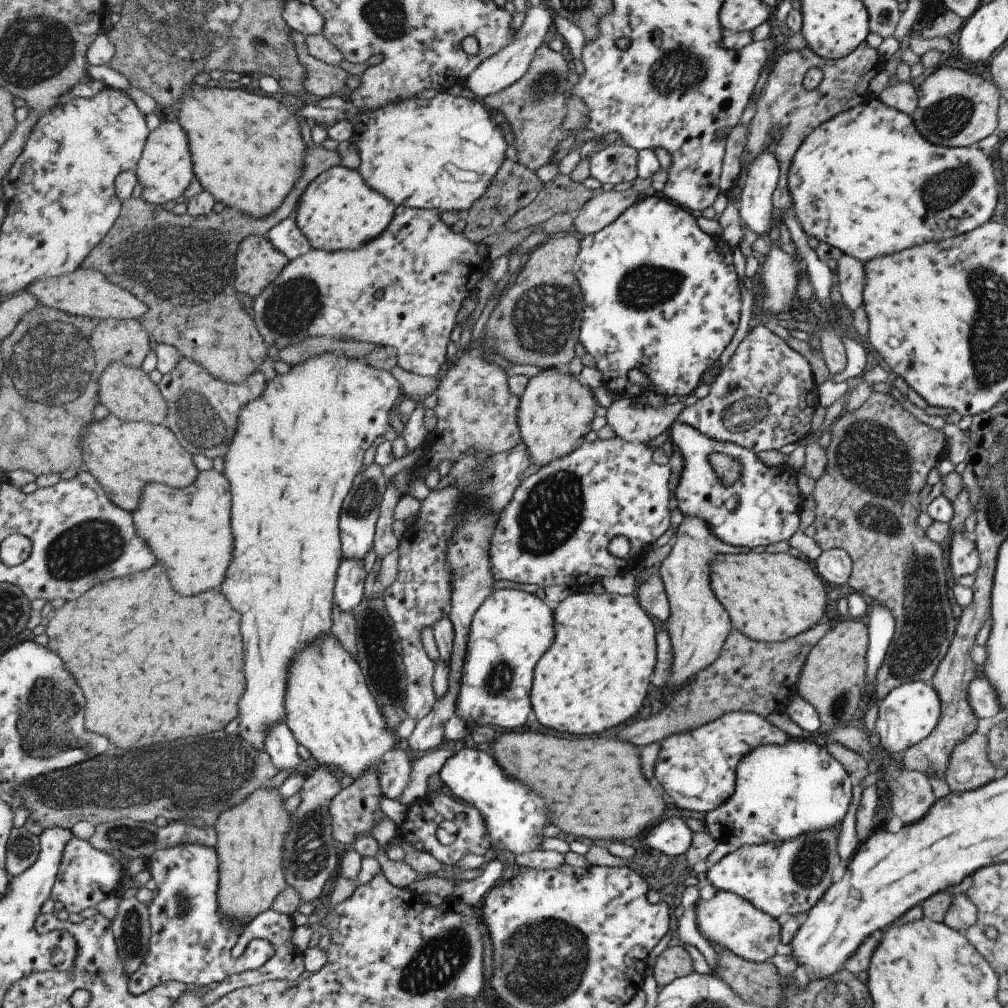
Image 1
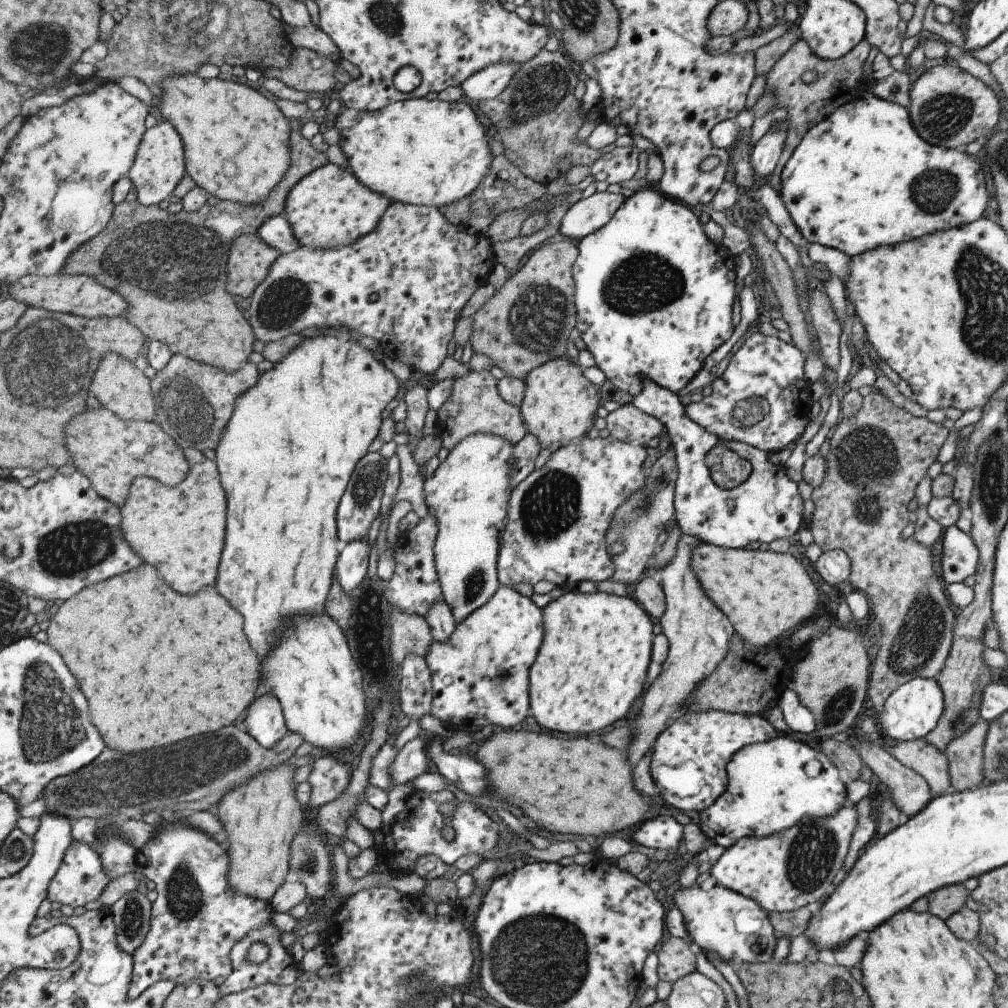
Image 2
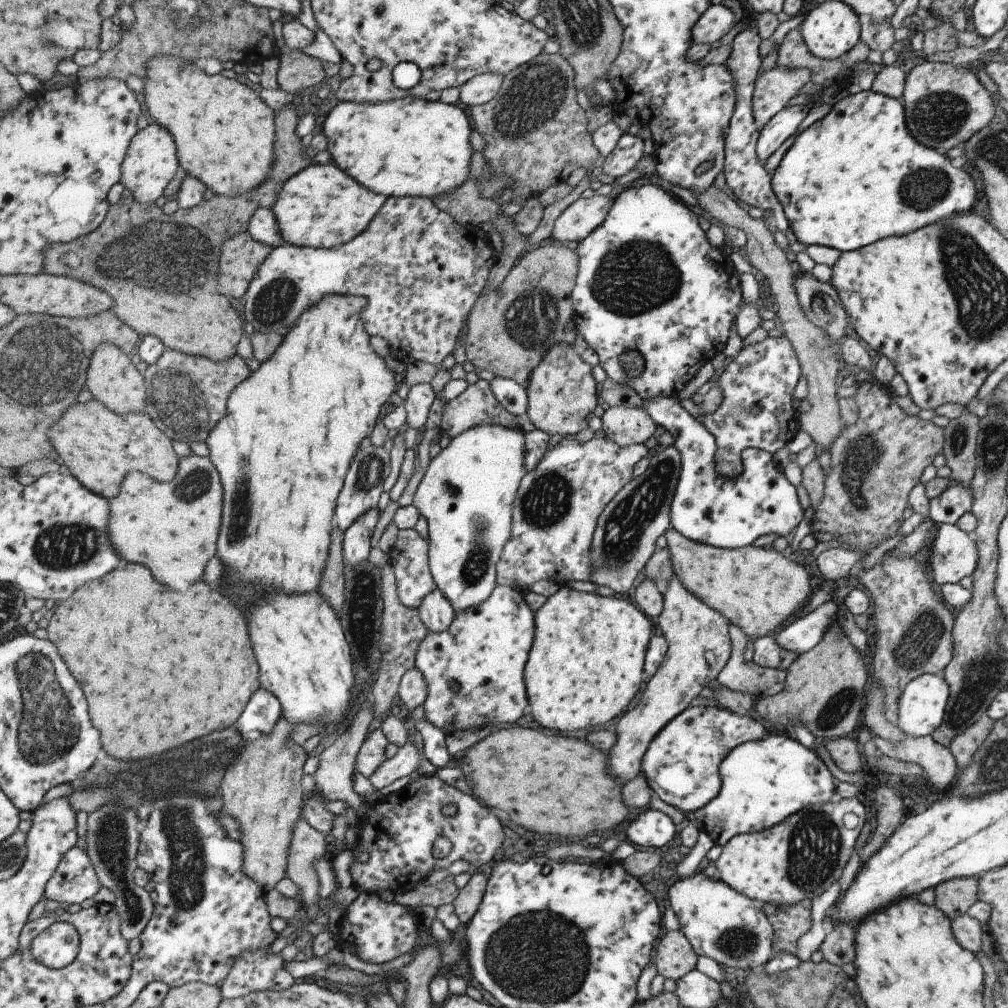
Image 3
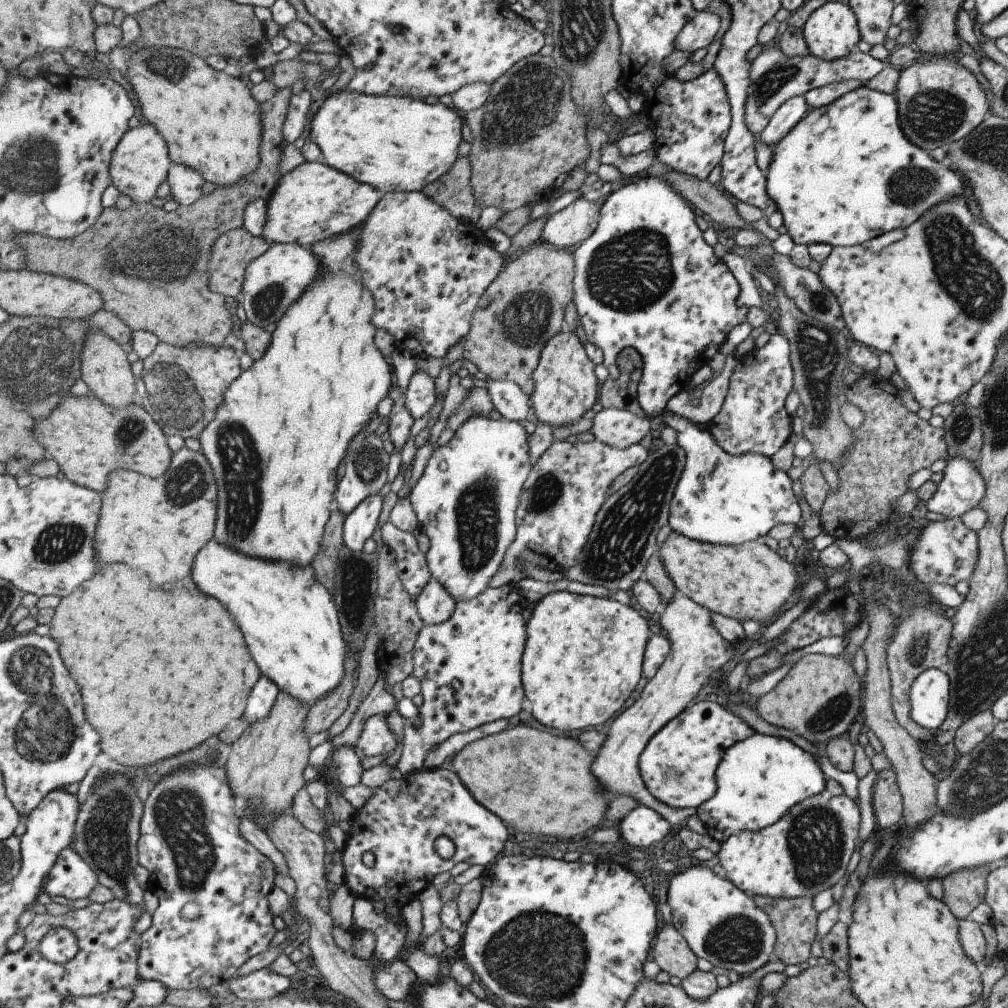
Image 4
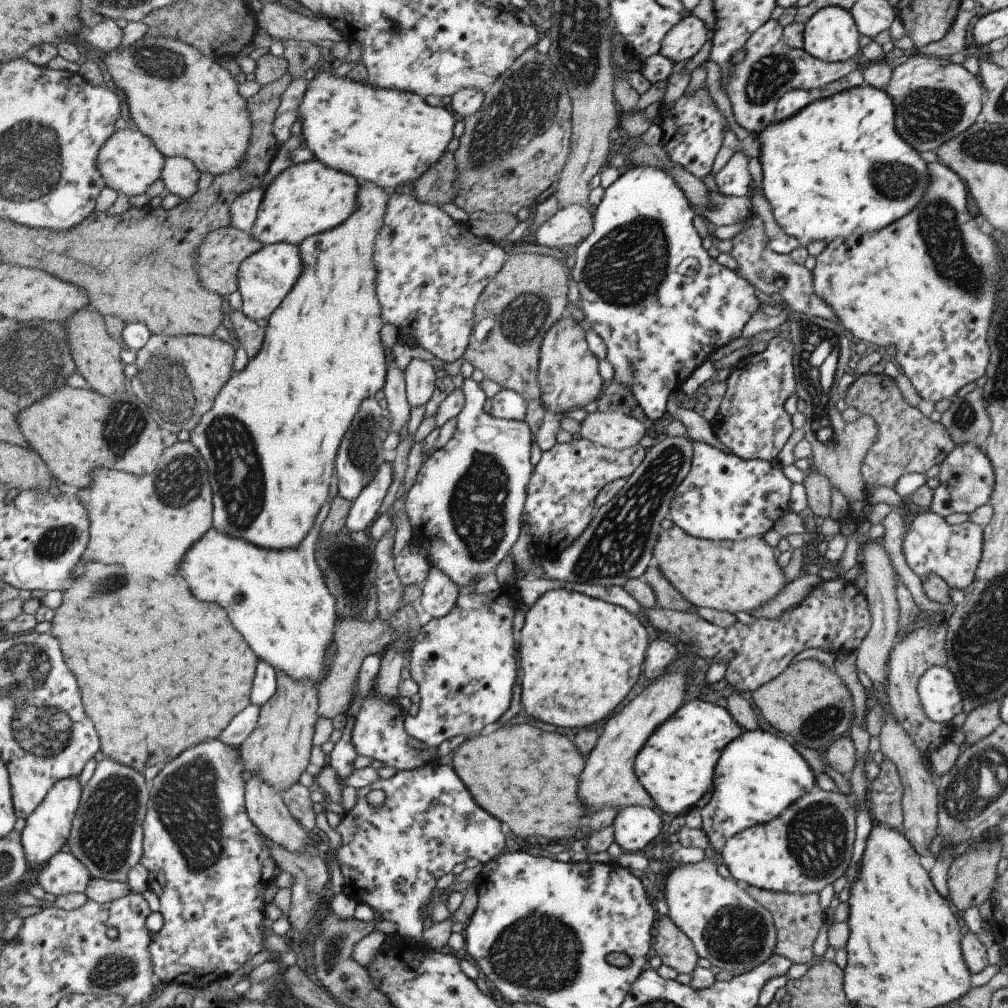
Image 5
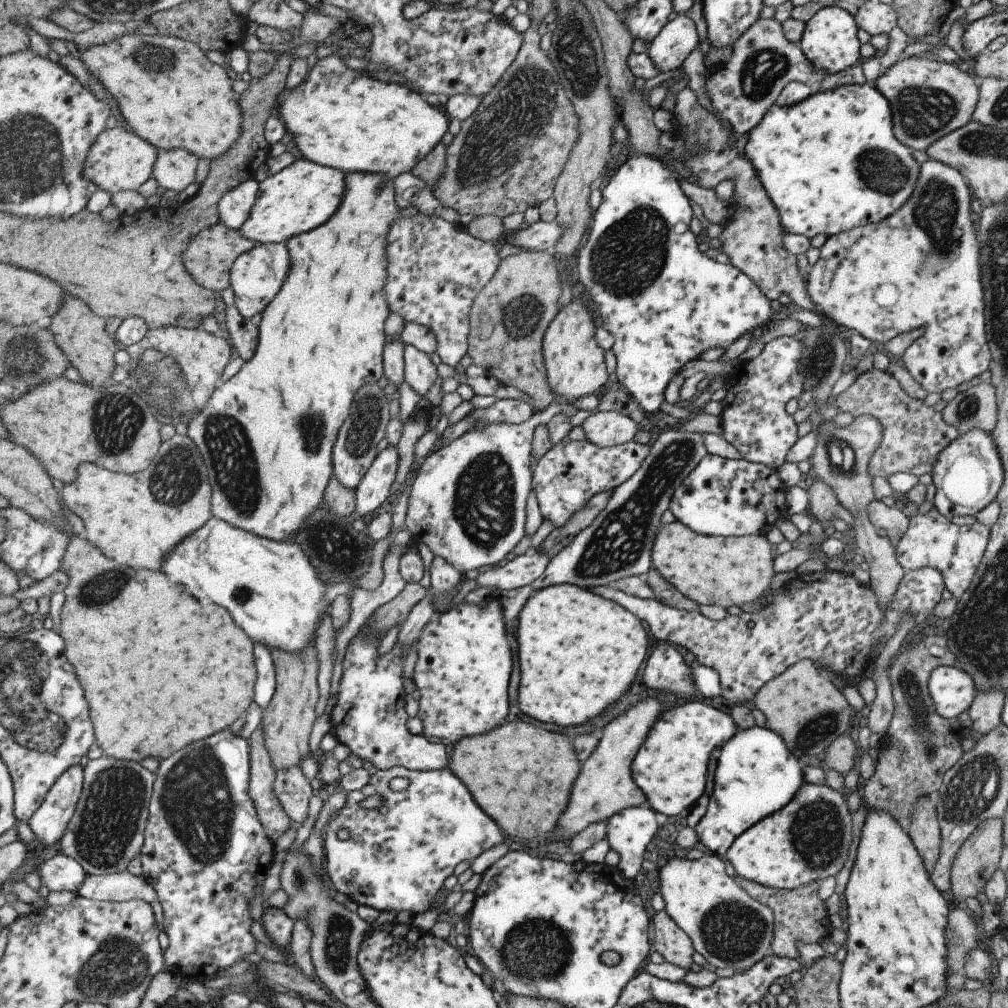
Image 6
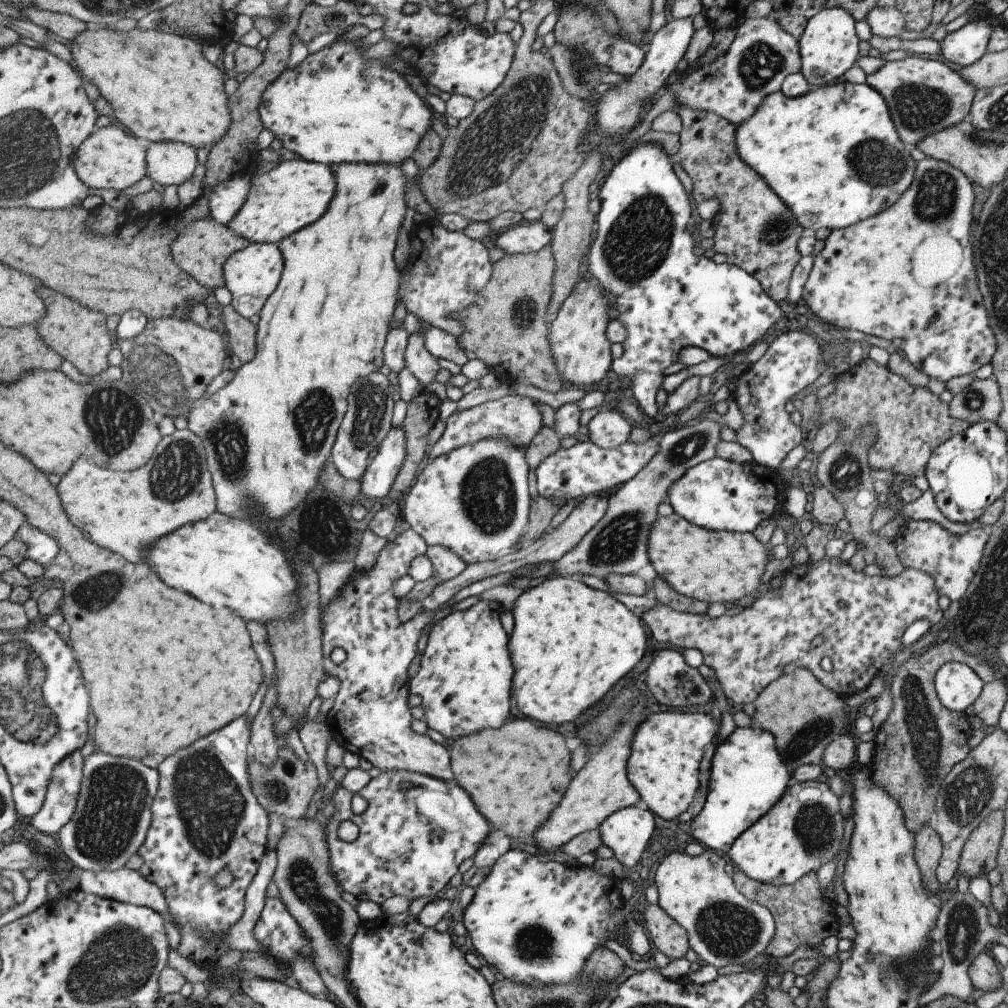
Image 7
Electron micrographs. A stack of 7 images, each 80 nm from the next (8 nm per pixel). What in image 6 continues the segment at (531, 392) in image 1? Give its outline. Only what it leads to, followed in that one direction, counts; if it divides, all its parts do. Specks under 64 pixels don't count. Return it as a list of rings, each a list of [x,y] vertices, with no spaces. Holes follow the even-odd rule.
[[[576,291],[570,301],[559,307],[554,320],[548,325],[547,332],[543,338],[544,367],[548,378],[548,386],[555,395],[560,394],[567,398],[567,402],[572,403],[581,397],[592,395],[607,380],[607,370],[605,369],[604,350],[595,342],[595,324],[591,319],[587,305],[582,301],[585,294]]]

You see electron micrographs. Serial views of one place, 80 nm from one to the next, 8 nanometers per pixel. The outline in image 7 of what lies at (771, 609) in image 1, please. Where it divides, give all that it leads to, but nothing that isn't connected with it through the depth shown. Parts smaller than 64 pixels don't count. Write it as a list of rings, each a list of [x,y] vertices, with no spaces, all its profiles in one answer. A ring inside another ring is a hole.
[[[677,513],[657,515],[646,542],[648,563],[680,595],[701,602],[735,602],[762,582],[767,560],[765,548],[750,532],[707,530],[687,522]]]

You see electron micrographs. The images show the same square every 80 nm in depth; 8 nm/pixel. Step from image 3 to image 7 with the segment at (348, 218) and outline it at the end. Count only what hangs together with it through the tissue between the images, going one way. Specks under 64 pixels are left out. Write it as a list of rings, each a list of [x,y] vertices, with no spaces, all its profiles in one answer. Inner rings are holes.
[[[283,155],[280,163],[262,174],[250,174],[252,185],[242,209],[228,222],[235,234],[251,243],[280,243],[301,226],[323,216],[335,196],[337,182],[329,166],[299,156]]]

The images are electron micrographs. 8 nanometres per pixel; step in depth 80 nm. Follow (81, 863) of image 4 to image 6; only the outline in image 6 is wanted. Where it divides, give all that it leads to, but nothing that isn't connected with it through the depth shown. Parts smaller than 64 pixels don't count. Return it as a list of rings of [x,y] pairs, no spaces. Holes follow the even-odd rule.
[[[59,851],[42,860],[38,874],[49,890],[69,890],[80,894],[85,880],[92,878],[78,860]]]

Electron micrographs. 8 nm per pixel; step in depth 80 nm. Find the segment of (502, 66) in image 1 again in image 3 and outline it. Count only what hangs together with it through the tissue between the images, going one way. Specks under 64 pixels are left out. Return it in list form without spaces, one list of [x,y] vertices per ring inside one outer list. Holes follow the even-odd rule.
[[[498,74],[476,76],[460,88],[459,100],[469,109],[485,104],[497,96],[501,81]]]

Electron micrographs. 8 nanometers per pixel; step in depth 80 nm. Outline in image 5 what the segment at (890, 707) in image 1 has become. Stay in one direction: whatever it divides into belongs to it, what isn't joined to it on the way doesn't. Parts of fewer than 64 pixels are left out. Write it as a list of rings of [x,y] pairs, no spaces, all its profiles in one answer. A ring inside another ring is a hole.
[[[932,666],[919,678],[917,694],[925,714],[936,723],[950,721],[955,714],[962,711],[962,686],[958,689],[956,676],[946,666]]]

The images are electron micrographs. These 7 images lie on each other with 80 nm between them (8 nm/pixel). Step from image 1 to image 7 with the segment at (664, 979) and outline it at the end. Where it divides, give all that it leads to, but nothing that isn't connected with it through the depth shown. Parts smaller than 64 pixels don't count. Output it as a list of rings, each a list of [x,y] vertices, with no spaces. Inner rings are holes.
[[[648,903],[643,912],[643,918],[645,919],[645,930],[649,934],[653,949],[662,952],[671,960],[683,958],[688,949],[685,929],[668,914],[665,914],[657,903]]]

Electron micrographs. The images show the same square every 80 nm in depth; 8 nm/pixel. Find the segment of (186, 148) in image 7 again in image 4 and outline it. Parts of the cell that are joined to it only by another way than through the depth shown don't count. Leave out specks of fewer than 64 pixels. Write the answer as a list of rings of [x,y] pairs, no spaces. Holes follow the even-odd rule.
[[[173,163],[168,174],[168,184],[173,198],[183,206],[195,204],[203,194],[206,178],[186,164]]]

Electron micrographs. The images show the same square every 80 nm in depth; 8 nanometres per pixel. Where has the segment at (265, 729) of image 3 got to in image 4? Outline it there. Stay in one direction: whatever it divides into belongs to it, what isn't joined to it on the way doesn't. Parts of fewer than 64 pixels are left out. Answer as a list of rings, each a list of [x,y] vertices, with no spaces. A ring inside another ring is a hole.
[[[261,675],[256,688],[252,690],[252,696],[248,700],[246,710],[247,726],[254,722],[266,719],[271,712],[280,693],[280,686],[267,675]]]

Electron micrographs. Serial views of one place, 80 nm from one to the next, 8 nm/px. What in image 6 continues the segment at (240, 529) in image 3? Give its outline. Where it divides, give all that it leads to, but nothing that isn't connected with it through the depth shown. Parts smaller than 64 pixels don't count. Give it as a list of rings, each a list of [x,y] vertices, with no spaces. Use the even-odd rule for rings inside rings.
[[[349,174],[349,194],[345,194],[345,206],[341,206],[341,214],[337,214],[333,222],[325,222],[325,226],[319,226],[309,234],[301,234],[287,242],[289,250],[293,250],[293,274],[289,274],[289,278],[285,280],[285,290],[275,297],[262,314],[258,325],[259,344],[255,356],[243,362],[237,373],[215,388],[206,408],[193,419],[193,424],[189,424],[189,436],[197,446],[201,446],[201,452],[205,454],[209,478],[213,478],[212,511],[215,517],[267,538],[285,540],[289,534],[297,532],[297,528],[305,522],[305,518],[321,504],[329,478],[332,478],[334,473],[333,446],[337,442],[341,426],[344,426],[344,422],[349,418],[356,392],[369,383],[377,382],[385,375],[384,348],[389,341],[385,334],[385,322],[391,314],[385,292],[390,265],[389,254],[387,254],[387,234],[390,234],[389,226],[400,216],[399,212],[401,208],[397,202],[393,178],[387,178],[387,174]]]

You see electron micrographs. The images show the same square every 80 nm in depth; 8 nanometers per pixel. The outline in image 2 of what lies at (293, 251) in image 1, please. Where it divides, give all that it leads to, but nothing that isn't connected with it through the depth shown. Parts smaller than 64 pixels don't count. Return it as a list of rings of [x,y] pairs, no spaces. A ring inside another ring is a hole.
[[[285,215],[269,217],[268,221],[263,221],[257,236],[269,243],[269,246],[277,247],[283,254],[302,247]]]

